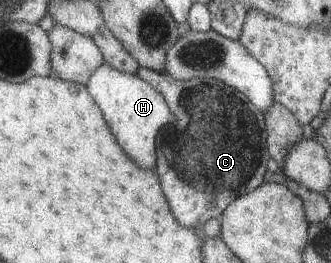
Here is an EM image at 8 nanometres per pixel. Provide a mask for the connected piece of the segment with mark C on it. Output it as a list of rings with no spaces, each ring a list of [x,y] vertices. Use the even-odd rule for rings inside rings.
[[[144,67],[136,74],[161,91],[176,116],[176,122],[164,126],[158,134],[158,174],[178,222],[202,232],[208,220],[219,220],[234,200],[265,183],[268,162],[272,159],[265,113],[250,102],[244,92],[216,79],[181,81],[168,71],[158,72]]]

